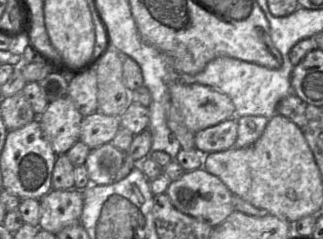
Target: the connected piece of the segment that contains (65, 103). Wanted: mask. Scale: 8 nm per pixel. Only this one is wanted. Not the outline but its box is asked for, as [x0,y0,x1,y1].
[37,95,83,155]

